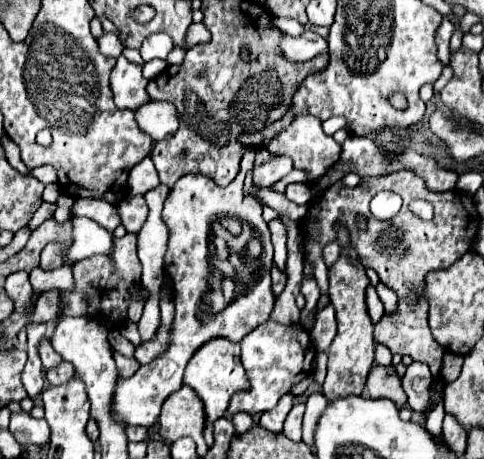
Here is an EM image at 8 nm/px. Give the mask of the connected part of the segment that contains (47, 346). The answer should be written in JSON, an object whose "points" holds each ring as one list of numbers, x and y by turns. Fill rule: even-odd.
{"points":[[44,338,44,340,40,342,38,354,40,354,40,360,42,360,42,364,44,364,46,370,48,370,48,368,54,368,54,366,58,366,58,364,62,362,60,354,52,348,52,342,50,342,48,338]]}

